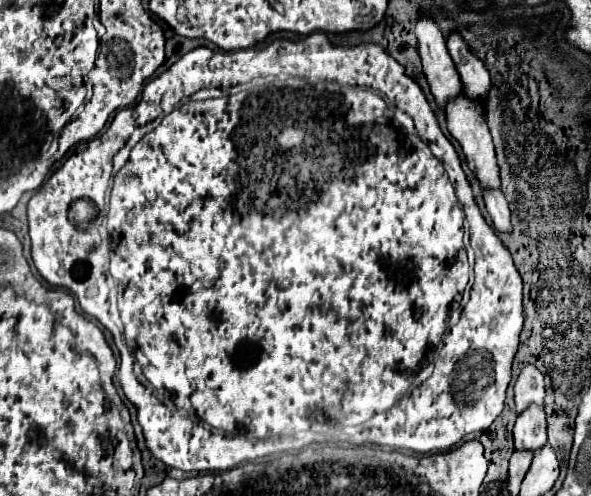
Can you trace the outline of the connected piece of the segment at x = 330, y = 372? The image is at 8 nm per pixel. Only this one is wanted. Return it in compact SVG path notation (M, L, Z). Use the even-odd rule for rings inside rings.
M312 33L310 37L302 37L298 41L288 41L288 39L274 41L262 49L210 51L208 47L198 47L198 49L182 55L168 71L164 71L159 77L147 83L142 91L142 98L137 104L118 111L106 133L100 133L98 137L80 143L80 147L74 149L74 153L68 157L68 161L58 171L54 171L50 175L50 179L46 179L42 183L42 187L34 193L34 197L28 203L32 261L38 269L38 273L48 283L68 289L76 297L82 311L90 317L96 317L116 340L116 347L120 349L118 379L120 379L120 385L122 385L128 401L134 403L138 409L138 421L144 429L146 445L152 451L152 455L158 457L160 461L164 461L168 467L182 469L182 471L206 471L206 469L208 471L228 471L228 469L240 465L242 461L252 461L256 457L298 449L298 443L284 441L284 445L282 445L282 439L296 437L296 433L300 429L310 431L312 423L314 421L318 423L320 415L336 421L340 427L364 425L364 429L360 429L356 433L356 437L330 435L330 433L316 435L314 433L316 441L324 441L324 439L350 441L356 445L376 443L380 447L414 451L414 453L444 451L444 449L454 447L464 435L486 431L492 425L492 421L502 413L506 389L512 379L512 361L514 361L514 355L518 349L518 337L520 337L522 323L524 323L522 279L514 267L510 253L506 251L506 247L502 245L502 241L498 239L494 229L484 221L484 217L474 201L472 187L460 167L460 159L458 159L452 143L440 131L438 121L436 121L422 89L418 87L418 83L414 79L410 79L404 73L404 67L398 61L394 61L376 43L342 47L342 45L328 43L324 33ZM368 87L390 97L392 103L400 111L408 113L414 119L418 137L424 143L416 141L416 139L414 141L404 139L404 137L398 139L392 129L394 113L384 103L384 99L380 95L376 95L374 91L368 91ZM219 90L227 91L228 95L213 97L217 96ZM162 114L164 117L162 117L160 125L152 133L144 135L144 139L132 149L128 163L114 177L114 189L110 195L110 211L108 211L108 229L112 231L112 241L110 241L111 277L108 275L108 259L106 259L106 255L102 255L102 249L100 249L100 233L98 233L96 221L92 221L92 219L88 219L84 223L72 221L70 209L76 201L88 199L94 203L96 211L102 213L100 210L104 209L108 191L111 189L112 160L129 139L130 119L135 119L139 125L145 125ZM458 201L464 207L464 211L460 209ZM464 215L470 223L470 247L476 253L474 285L470 291L470 301L462 309L458 323L450 329L442 349L438 351L438 347L442 343L442 333L446 333L446 329L448 329L448 319L458 309L460 299L462 299L462 291L464 291L468 277L470 277L466 249L462 243ZM154 247L160 247L160 275L154 275ZM172 333L184 333L184 339L176 339L176 335L172 339ZM130 354L140 361L143 369L142 374L134 373ZM432 361L434 361L432 375L420 387L414 387L412 391L408 391L408 387L412 387L412 383L414 383L414 377L420 371L424 371ZM456 381L470 383L468 389L472 389L472 381L474 381L474 395L470 395L470 391L466 395L466 389L462 385L456 385Z

